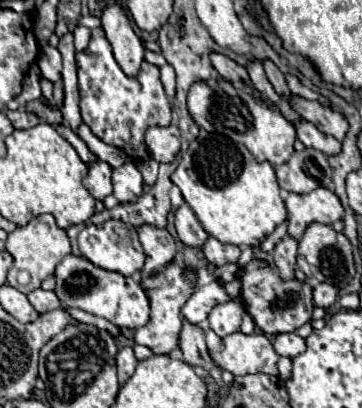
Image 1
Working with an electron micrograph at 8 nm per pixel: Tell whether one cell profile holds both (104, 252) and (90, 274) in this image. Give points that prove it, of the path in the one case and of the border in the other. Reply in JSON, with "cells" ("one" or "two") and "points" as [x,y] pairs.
{"cells":"two","points":[[81,256],[89,259],[97,267],[116,271],[121,273],[121,275],[125,275],[125,277],[137,277]]}

